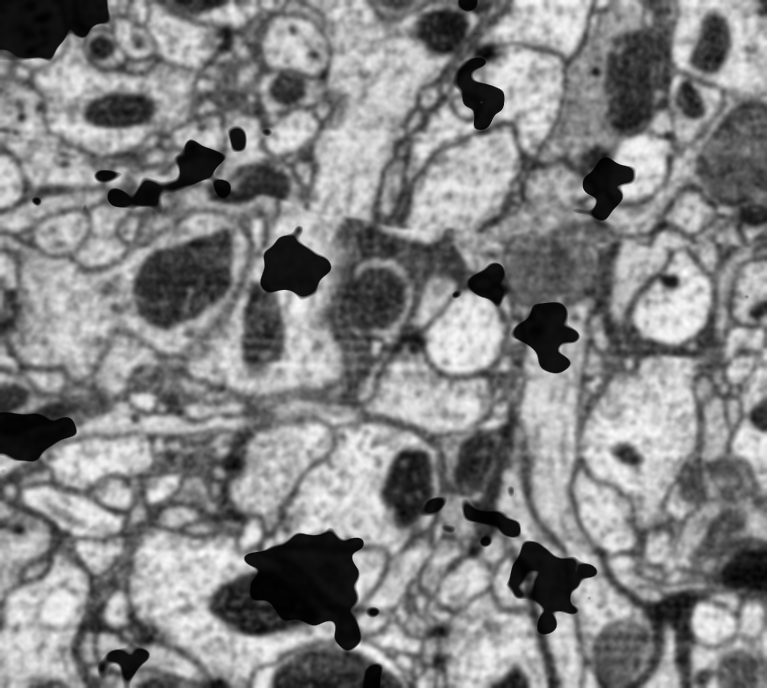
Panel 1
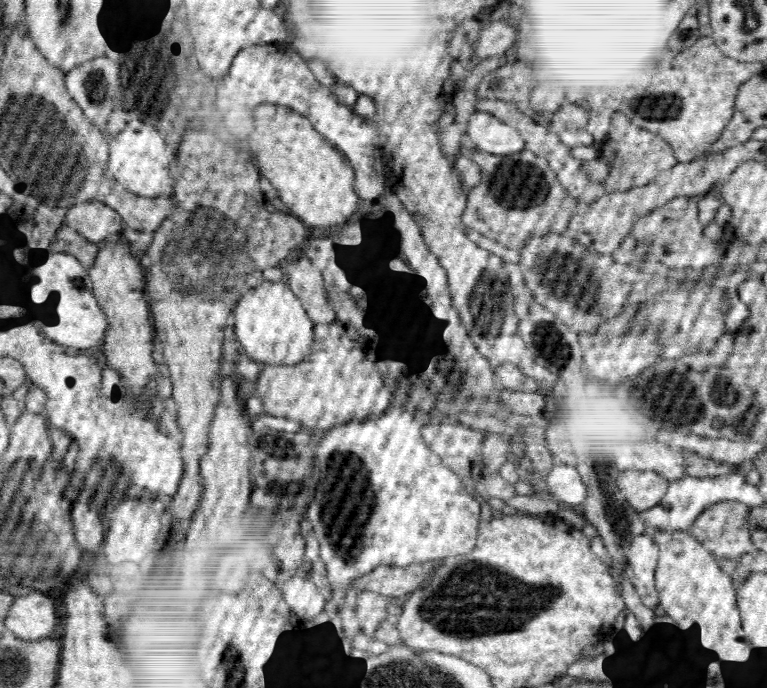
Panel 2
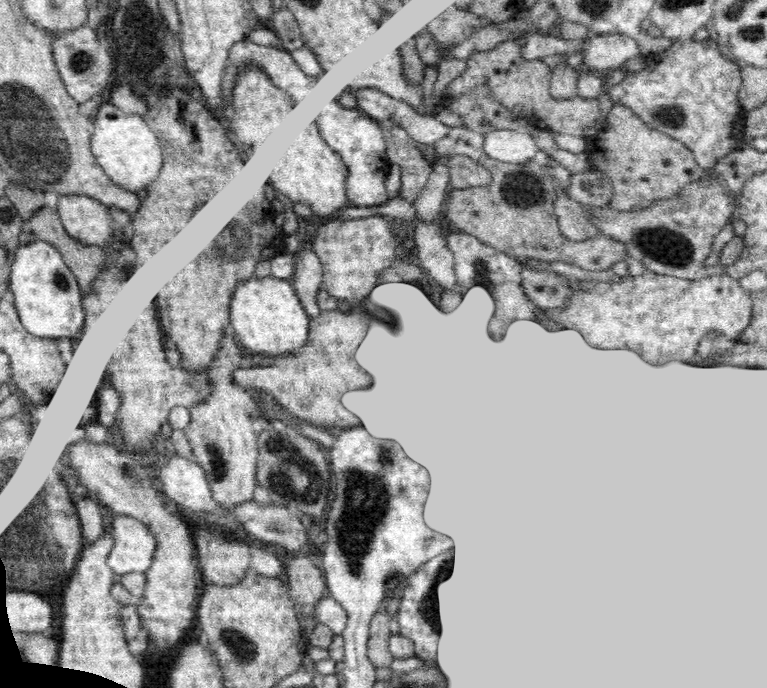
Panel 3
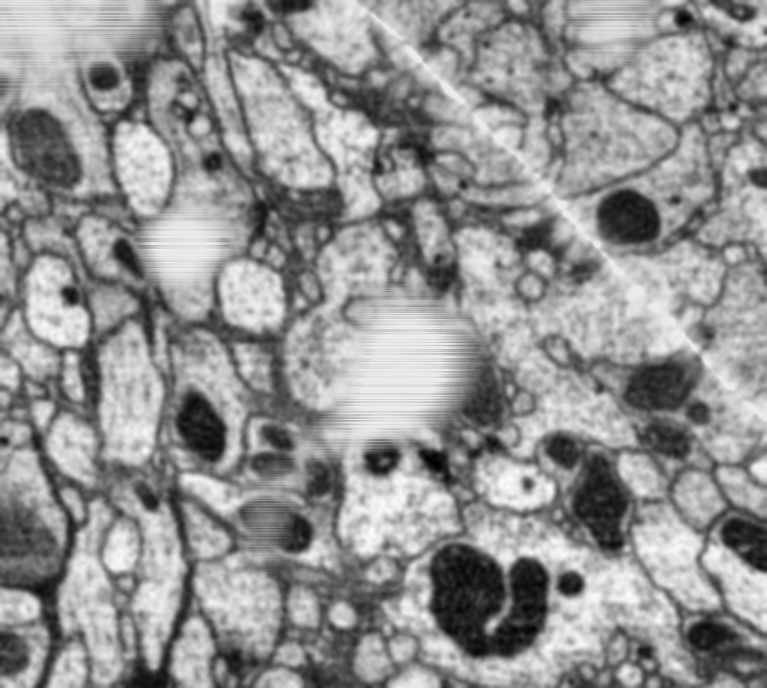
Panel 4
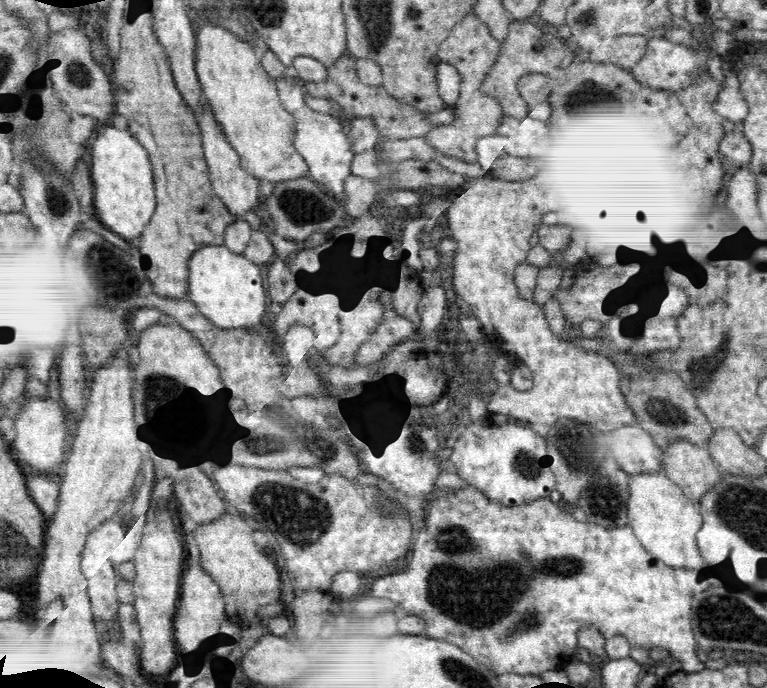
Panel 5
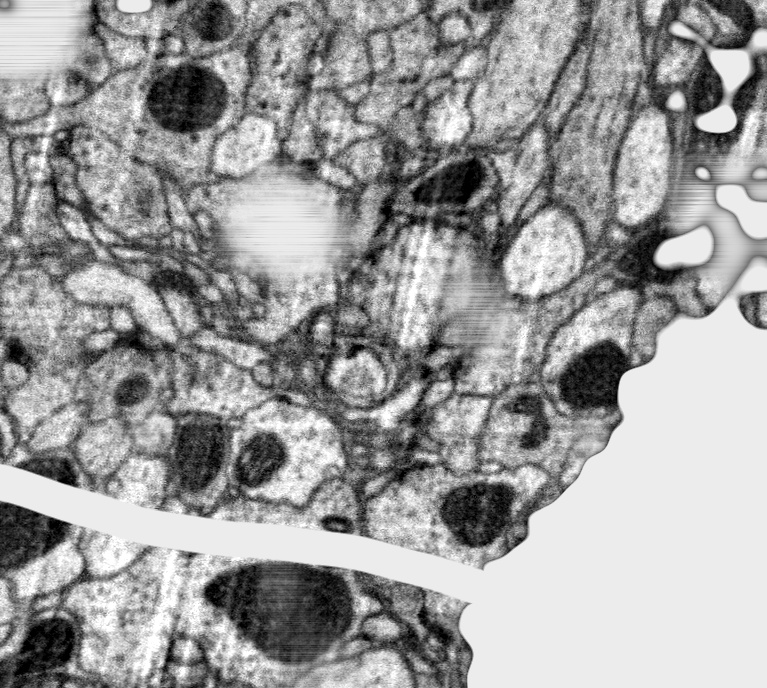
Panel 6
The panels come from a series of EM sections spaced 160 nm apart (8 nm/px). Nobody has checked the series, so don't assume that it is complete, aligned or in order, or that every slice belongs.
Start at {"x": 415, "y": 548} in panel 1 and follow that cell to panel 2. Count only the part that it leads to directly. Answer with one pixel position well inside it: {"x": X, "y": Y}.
{"x": 371, "y": 608}

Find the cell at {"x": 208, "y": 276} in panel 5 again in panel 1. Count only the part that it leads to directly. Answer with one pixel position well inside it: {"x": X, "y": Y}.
{"x": 467, "y": 338}

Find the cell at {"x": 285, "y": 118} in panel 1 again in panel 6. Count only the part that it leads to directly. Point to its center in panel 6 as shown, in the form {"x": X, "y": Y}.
{"x": 254, "y": 139}

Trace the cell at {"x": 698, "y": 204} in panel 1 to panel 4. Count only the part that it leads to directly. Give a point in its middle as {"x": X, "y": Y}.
{"x": 110, "y": 254}

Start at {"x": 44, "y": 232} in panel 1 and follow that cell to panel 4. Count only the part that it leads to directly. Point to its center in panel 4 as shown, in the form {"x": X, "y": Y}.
{"x": 633, "y": 215}

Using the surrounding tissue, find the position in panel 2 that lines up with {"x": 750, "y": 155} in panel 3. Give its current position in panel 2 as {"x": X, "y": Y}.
{"x": 735, "y": 143}

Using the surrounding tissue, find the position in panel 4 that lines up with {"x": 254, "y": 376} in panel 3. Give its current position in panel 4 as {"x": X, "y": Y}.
{"x": 250, "y": 374}

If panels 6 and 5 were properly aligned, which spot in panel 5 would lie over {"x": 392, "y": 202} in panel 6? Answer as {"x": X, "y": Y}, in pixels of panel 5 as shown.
{"x": 365, "y": 215}

